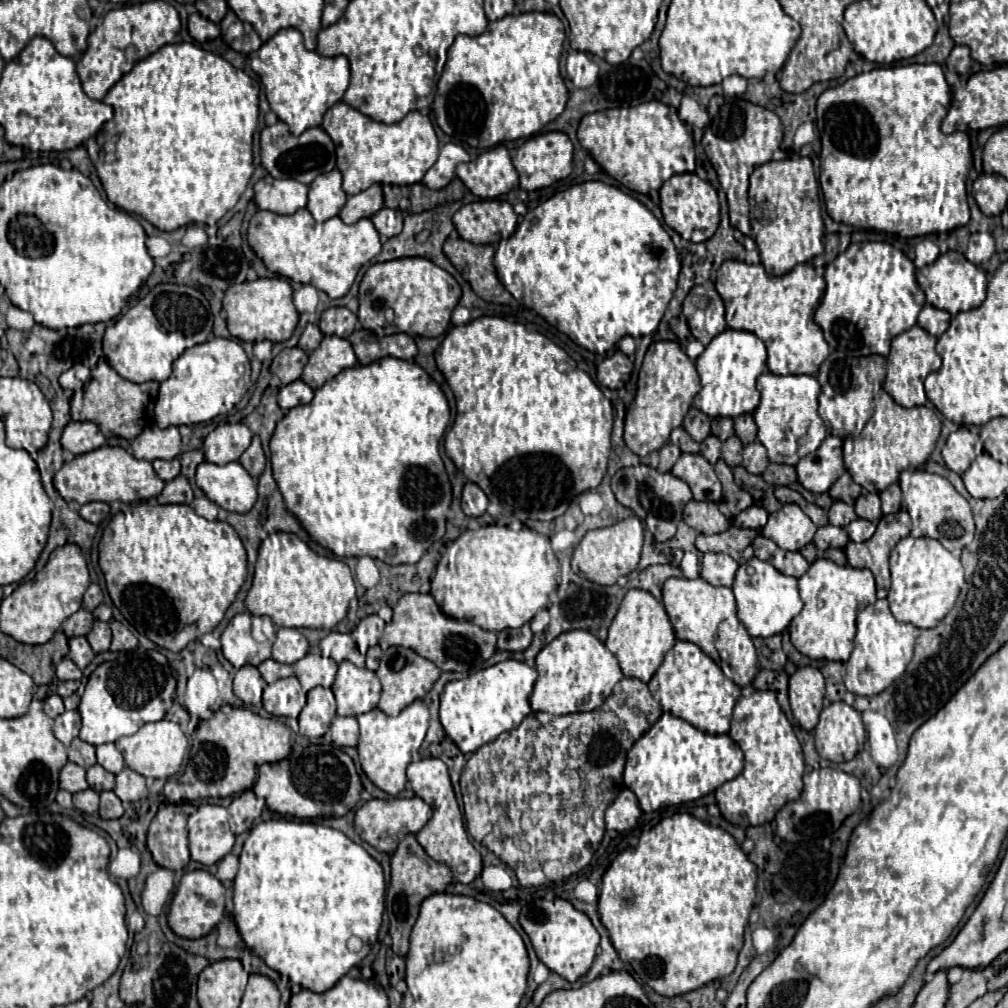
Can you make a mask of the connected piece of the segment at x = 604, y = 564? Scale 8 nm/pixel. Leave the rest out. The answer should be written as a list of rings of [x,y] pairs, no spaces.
[[[636,515],[626,517],[626,519],[618,521],[616,525],[588,531],[574,549],[572,569],[576,573],[582,573],[592,583],[614,585],[620,575],[628,575],[636,569],[642,543],[644,543],[644,525]]]

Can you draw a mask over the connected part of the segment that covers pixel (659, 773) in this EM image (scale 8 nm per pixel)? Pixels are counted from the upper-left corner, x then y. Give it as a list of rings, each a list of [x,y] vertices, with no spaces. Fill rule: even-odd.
[[[664,713],[628,751],[626,769],[624,769],[624,785],[636,793],[640,809],[644,813],[652,813],[660,807],[688,803],[688,801],[694,801],[712,793],[722,783],[740,775],[742,767],[744,767],[744,755],[740,747],[730,739],[730,735],[708,735],[704,731],[698,731],[690,723],[674,717],[672,713]]]

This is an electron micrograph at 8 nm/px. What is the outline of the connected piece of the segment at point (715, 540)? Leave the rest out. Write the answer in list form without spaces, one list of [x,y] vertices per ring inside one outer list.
[[[732,525],[728,531],[718,535],[698,535],[696,549],[702,553],[728,553],[738,561],[742,557],[742,551],[756,539],[756,535],[758,533],[754,529],[738,529]]]

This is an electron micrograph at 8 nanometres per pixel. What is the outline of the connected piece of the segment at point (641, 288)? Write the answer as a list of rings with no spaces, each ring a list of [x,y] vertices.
[[[600,181],[572,185],[528,211],[512,237],[500,241],[494,265],[514,299],[534,309],[576,345],[600,355],[612,350],[624,335],[644,337],[656,331],[680,273],[678,251],[652,211],[618,187]]]

